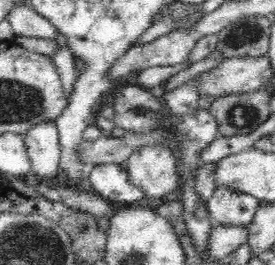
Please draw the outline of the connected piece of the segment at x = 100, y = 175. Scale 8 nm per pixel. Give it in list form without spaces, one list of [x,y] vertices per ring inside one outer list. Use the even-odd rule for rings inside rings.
[[[119,164],[94,166],[89,179],[92,190],[106,200],[126,202],[130,205],[145,199],[145,192],[130,182],[128,171]]]

